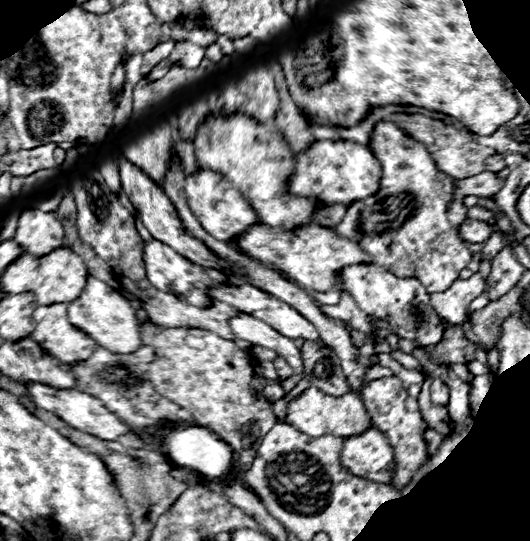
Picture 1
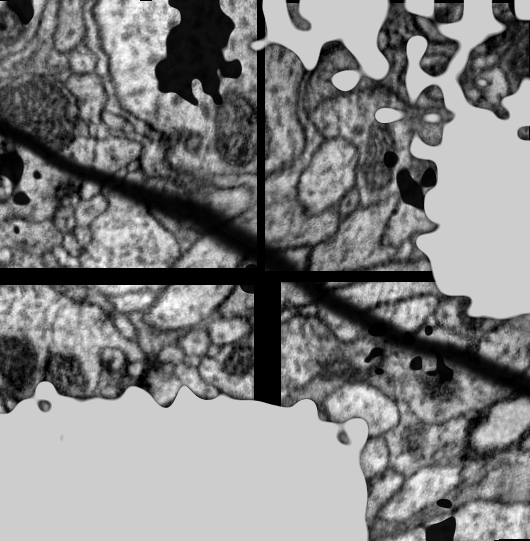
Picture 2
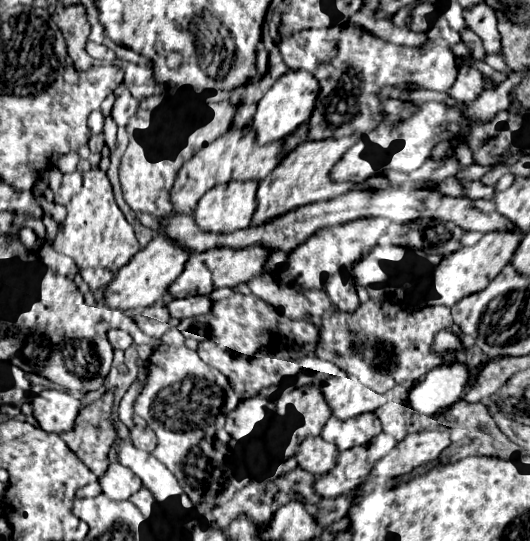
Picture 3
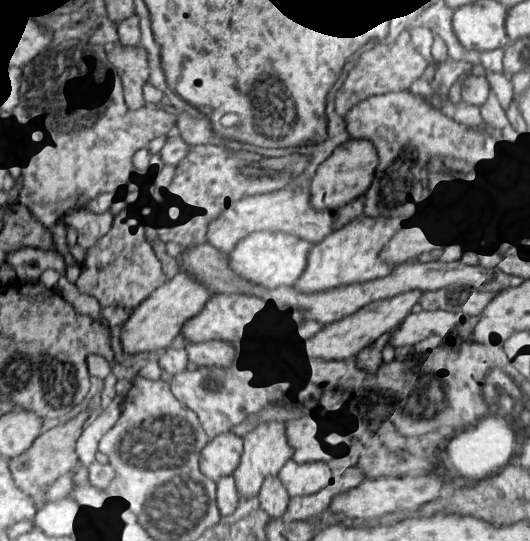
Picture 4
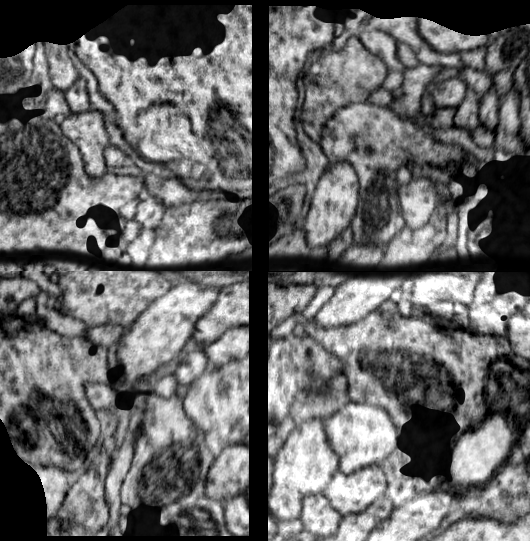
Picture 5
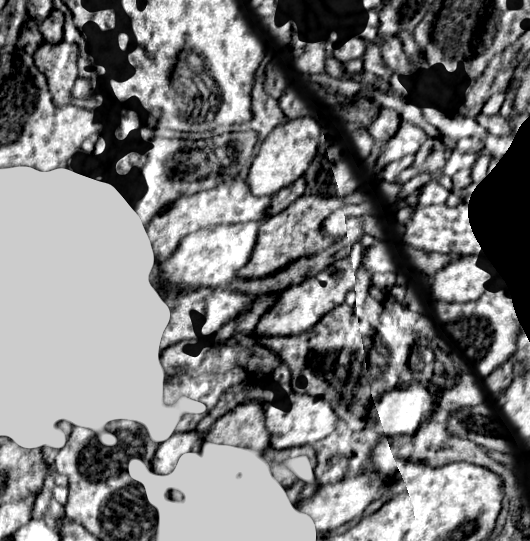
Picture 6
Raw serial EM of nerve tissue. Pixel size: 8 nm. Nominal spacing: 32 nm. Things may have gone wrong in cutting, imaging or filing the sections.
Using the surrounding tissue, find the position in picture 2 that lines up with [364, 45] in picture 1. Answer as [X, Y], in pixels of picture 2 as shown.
[247, 83]

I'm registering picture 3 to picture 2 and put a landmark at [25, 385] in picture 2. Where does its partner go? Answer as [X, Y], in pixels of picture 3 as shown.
[44, 362]

